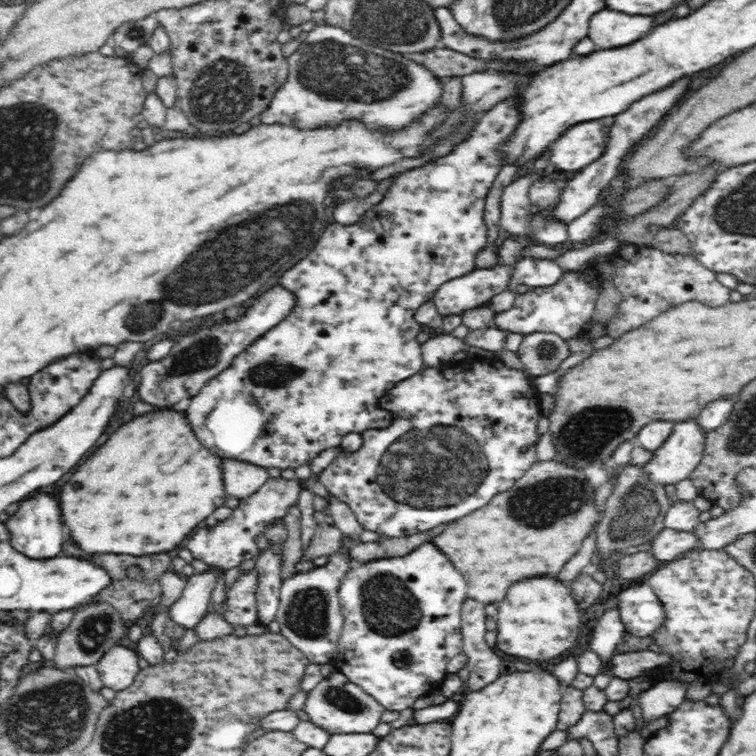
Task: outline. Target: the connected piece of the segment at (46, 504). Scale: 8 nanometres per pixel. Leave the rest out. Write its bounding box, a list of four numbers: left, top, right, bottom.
[5,494,66,563]

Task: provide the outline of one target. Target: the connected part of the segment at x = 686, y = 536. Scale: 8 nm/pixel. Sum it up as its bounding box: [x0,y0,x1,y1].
[650,529,698,562]

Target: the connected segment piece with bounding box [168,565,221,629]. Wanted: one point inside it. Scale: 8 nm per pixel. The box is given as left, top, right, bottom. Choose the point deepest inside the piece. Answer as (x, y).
(189, 609)

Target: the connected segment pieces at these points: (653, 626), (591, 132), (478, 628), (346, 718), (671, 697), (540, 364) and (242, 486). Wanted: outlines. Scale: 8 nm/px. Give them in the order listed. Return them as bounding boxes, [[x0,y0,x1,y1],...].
[[616,582,665,638],[549,120,608,171],[460,597,501,692],[302,671,386,734],[636,680,687,723],[516,332,571,378],[221,459,269,501]]

